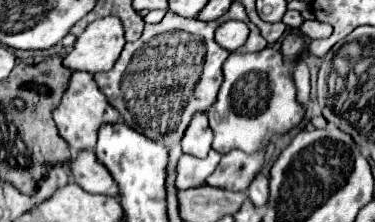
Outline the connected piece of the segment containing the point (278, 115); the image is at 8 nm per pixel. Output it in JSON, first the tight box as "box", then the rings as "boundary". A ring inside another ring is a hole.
{"box":[208,47,306,155],"boundary":[[[266,47],[250,55],[230,53],[230,57],[224,61],[224,83],[220,87],[218,99],[208,109],[210,127],[214,131],[214,151],[222,155],[234,149],[256,153],[276,135],[284,135],[300,125],[304,117],[306,107],[296,99],[292,69],[280,51]]]}

